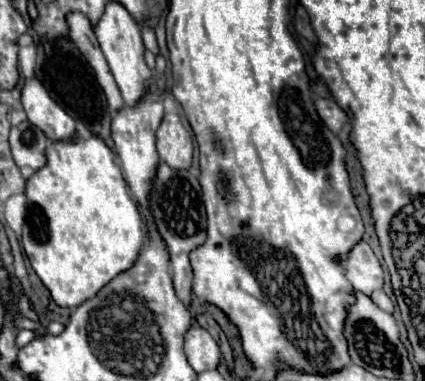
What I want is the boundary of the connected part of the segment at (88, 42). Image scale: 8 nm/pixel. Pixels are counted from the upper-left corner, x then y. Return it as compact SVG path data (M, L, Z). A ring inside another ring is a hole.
M70 11L66 15L66 21L68 21L68 29L70 29L70 39L76 43L76 47L82 51L82 55L86 57L90 67L96 71L96 79L106 93L110 109L112 111L122 109L124 101L122 101L120 89L116 87L116 81L110 73L110 67L108 67L108 63L106 63L106 59L96 43L96 35L94 35L90 19L86 15L80 15L78 11Z

